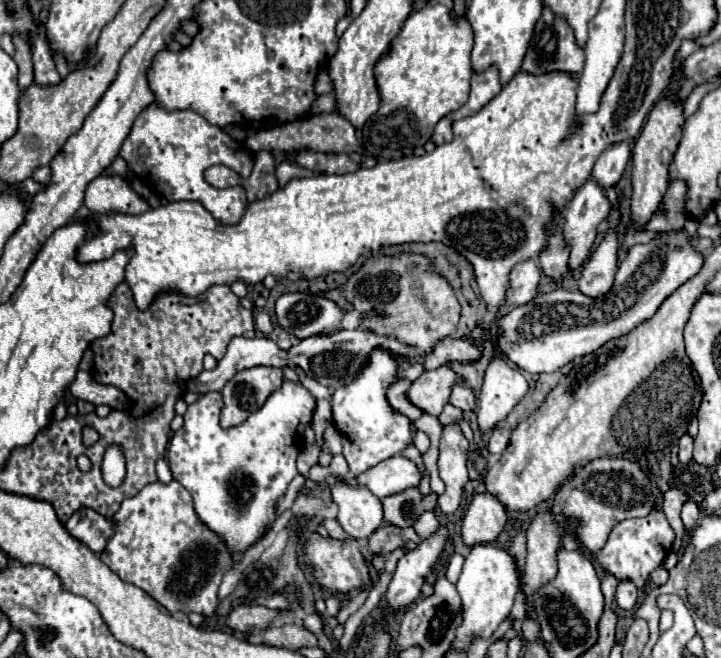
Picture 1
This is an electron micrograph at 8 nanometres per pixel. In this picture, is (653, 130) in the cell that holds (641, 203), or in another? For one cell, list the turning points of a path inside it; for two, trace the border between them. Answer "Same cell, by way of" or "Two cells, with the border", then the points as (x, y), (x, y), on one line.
Same cell, by way of (646, 199)

